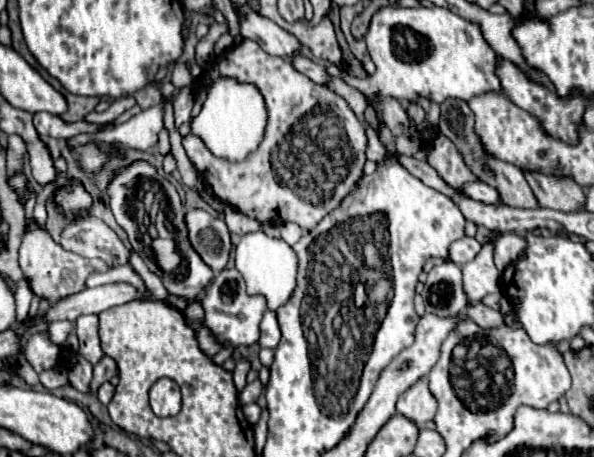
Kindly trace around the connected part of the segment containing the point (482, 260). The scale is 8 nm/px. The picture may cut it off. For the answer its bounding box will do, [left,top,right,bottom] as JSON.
[462,245,502,303]

